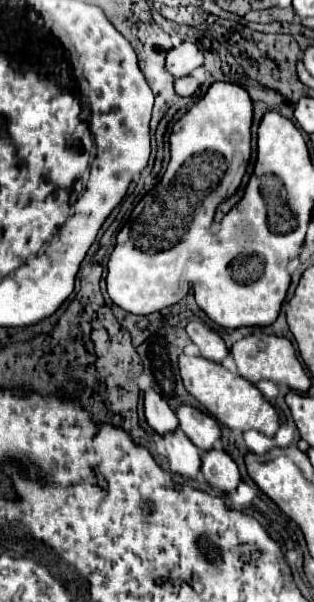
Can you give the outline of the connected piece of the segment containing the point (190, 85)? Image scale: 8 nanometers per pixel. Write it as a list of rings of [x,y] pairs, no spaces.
[[[184,76],[174,82],[174,90],[178,96],[192,96],[198,90],[198,82],[192,76]]]

